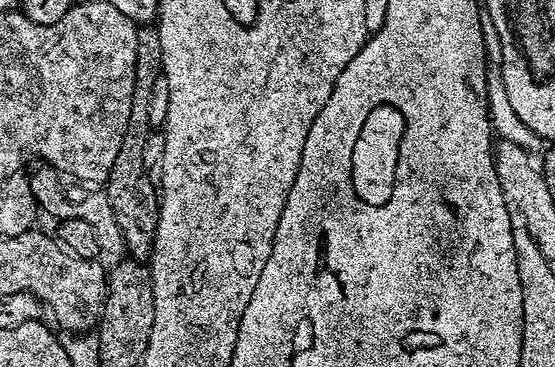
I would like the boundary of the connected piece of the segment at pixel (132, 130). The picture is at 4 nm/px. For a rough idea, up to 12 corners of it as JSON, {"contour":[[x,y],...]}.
{"contour":[[155,25],[137,26],[129,124],[104,191],[132,259],[155,244],[149,93],[163,74]]}

